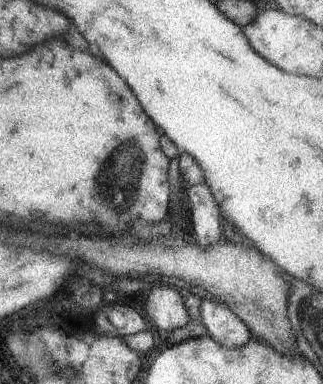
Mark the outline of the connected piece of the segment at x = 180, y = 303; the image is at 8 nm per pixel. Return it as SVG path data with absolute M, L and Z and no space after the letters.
M153 283L146 296L145 311L150 326L156 329L172 332L174 328L187 324L188 314L184 305L184 292L166 286L162 283Z

